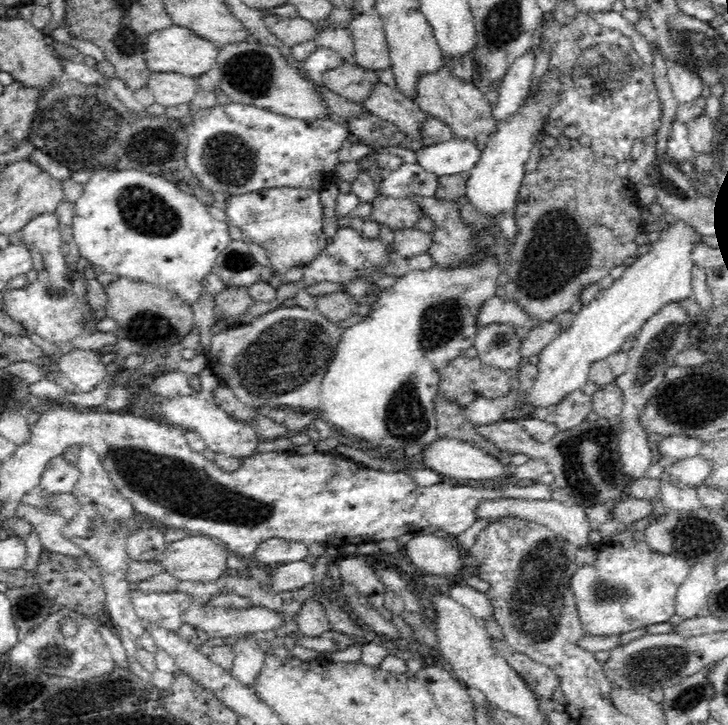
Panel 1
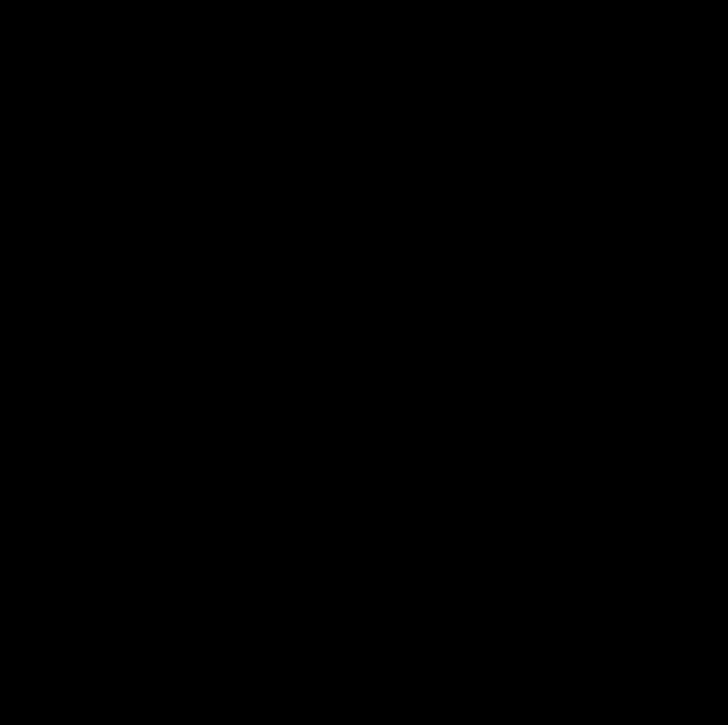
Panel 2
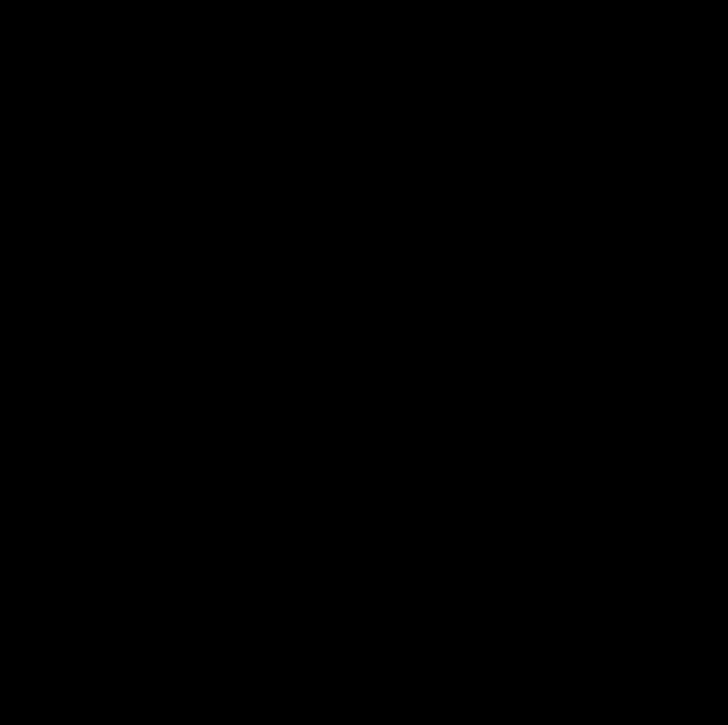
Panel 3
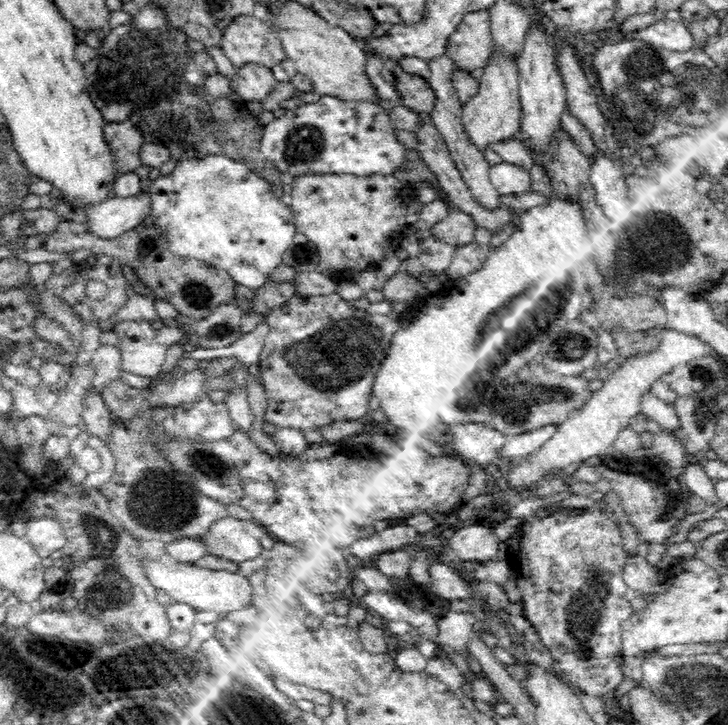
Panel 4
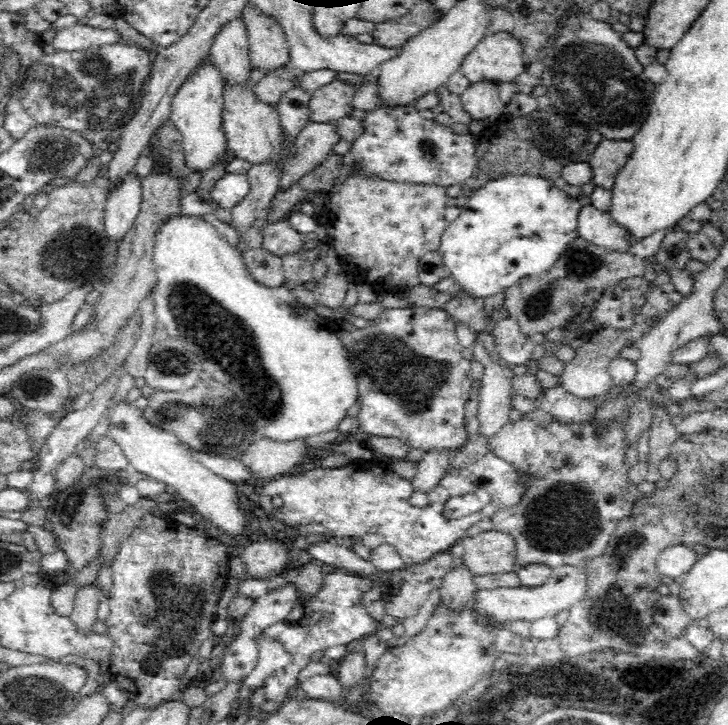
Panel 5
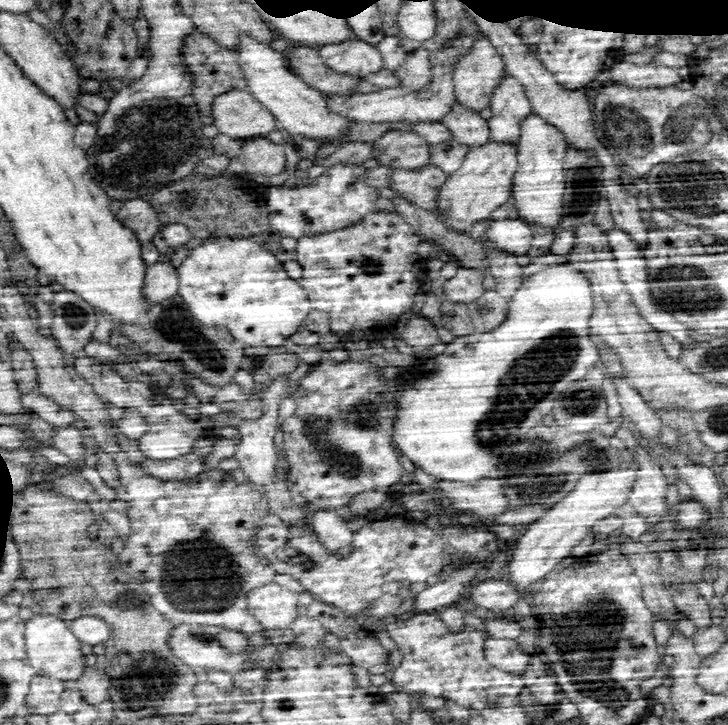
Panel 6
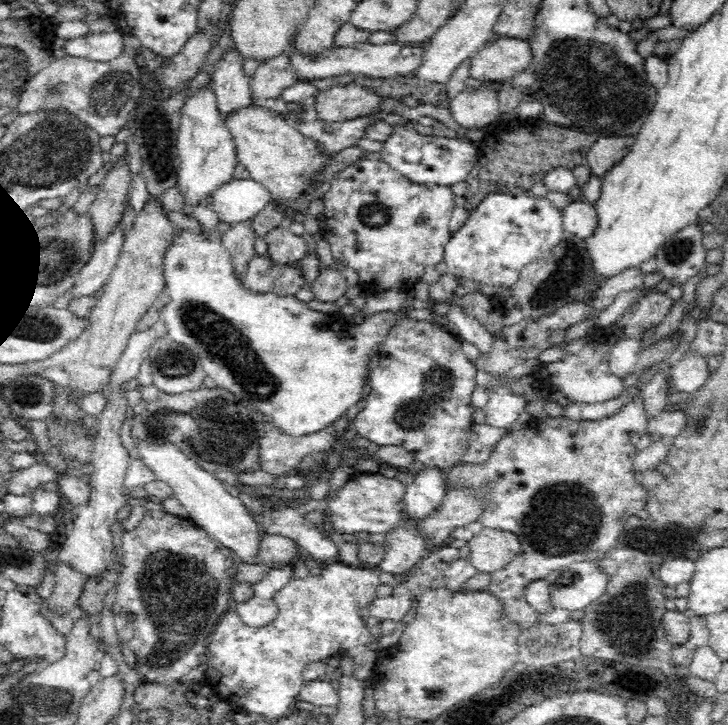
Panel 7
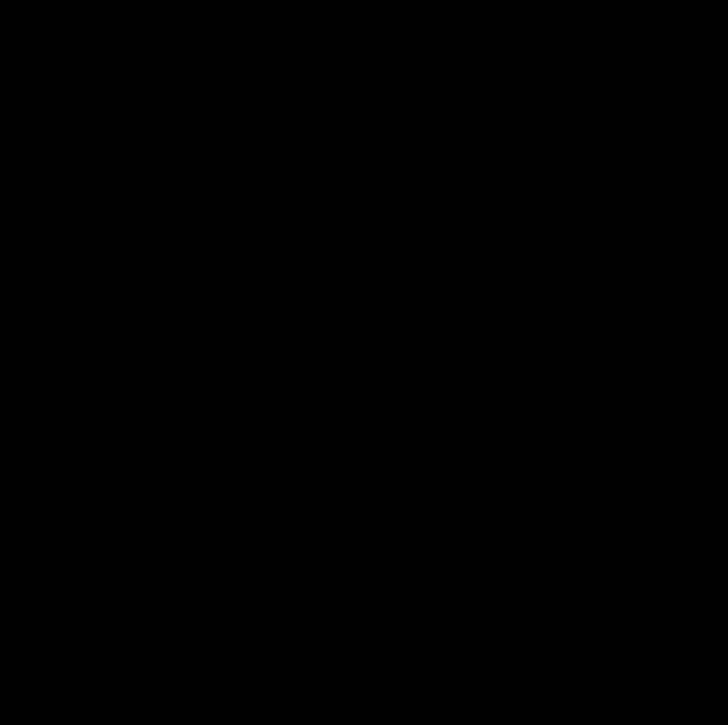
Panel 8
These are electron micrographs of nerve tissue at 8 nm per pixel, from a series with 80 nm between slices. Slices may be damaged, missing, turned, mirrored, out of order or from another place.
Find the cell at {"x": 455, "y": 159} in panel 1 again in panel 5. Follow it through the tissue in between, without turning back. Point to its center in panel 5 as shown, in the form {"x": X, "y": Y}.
{"x": 226, "y": 192}

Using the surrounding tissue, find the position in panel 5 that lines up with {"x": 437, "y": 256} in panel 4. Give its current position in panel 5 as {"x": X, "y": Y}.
{"x": 296, "y": 263}

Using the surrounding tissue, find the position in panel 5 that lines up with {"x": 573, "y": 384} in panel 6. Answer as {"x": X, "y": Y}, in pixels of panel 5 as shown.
{"x": 180, "y": 345}

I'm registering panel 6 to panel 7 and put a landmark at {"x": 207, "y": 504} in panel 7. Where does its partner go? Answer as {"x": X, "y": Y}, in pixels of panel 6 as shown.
{"x": 554, "y": 544}

